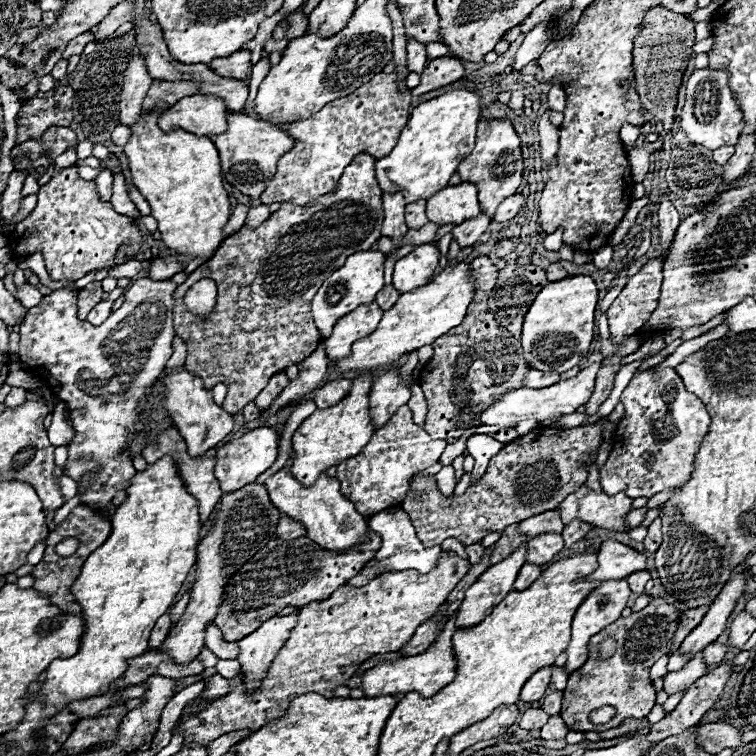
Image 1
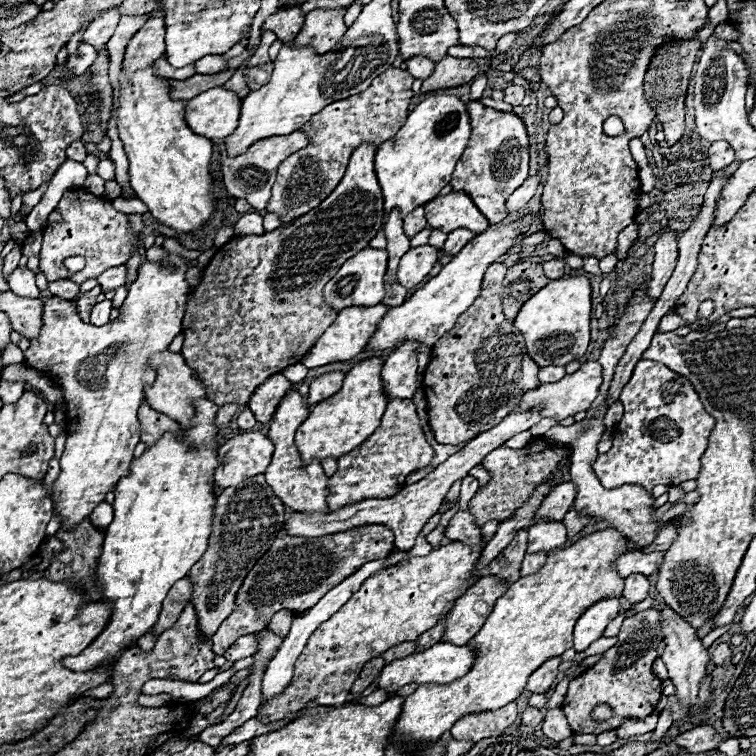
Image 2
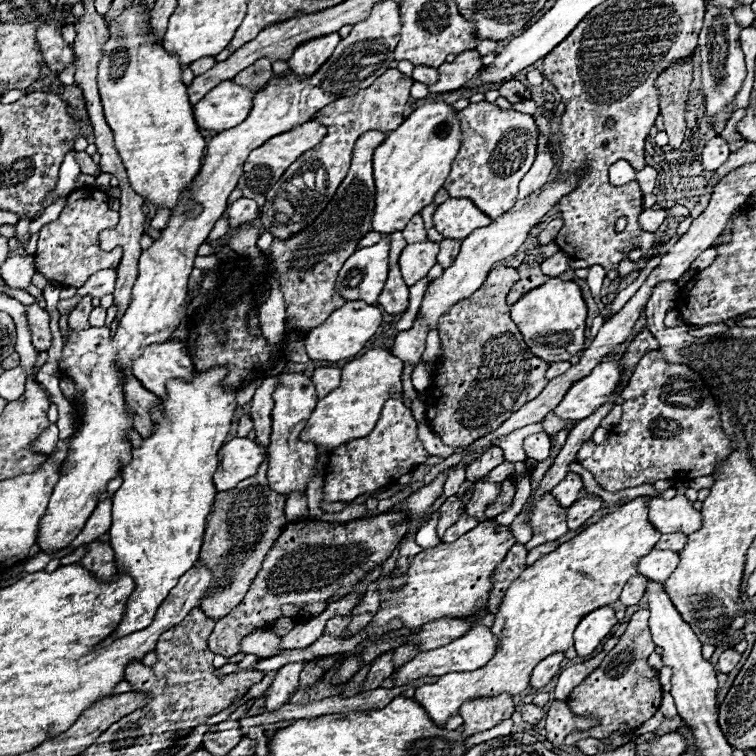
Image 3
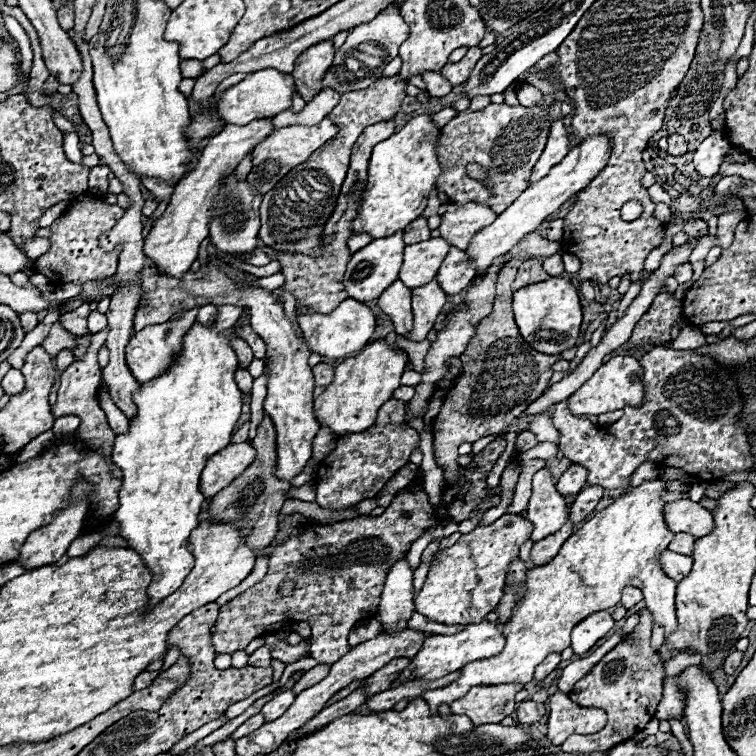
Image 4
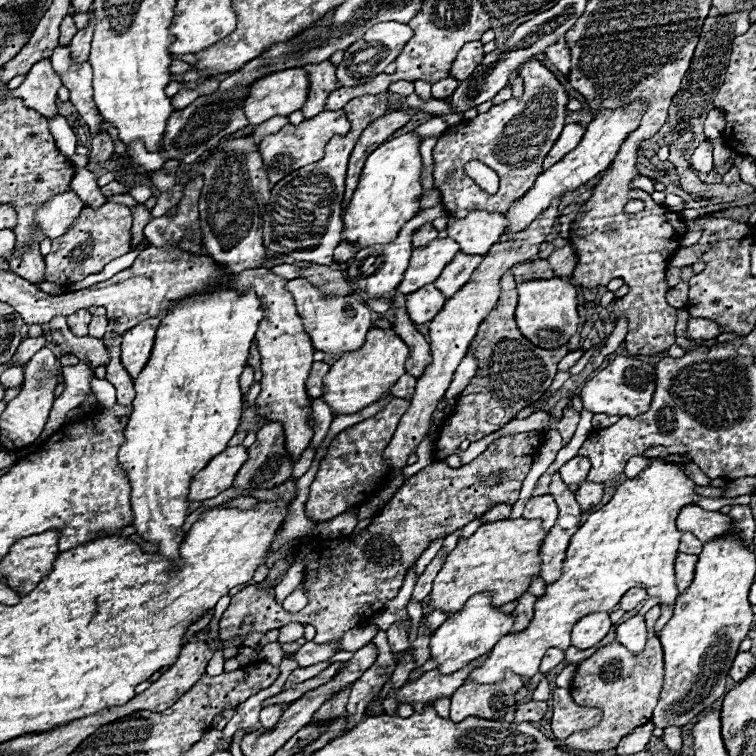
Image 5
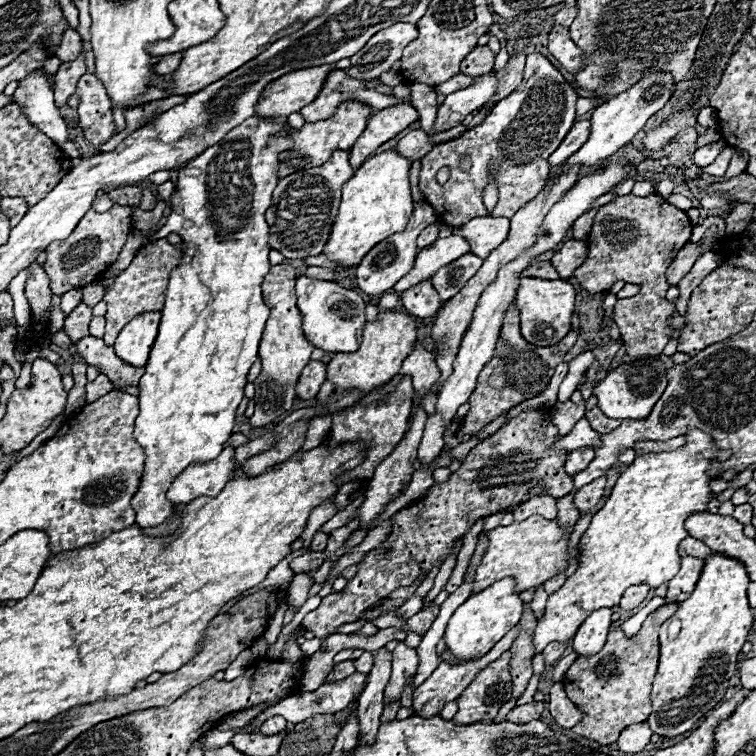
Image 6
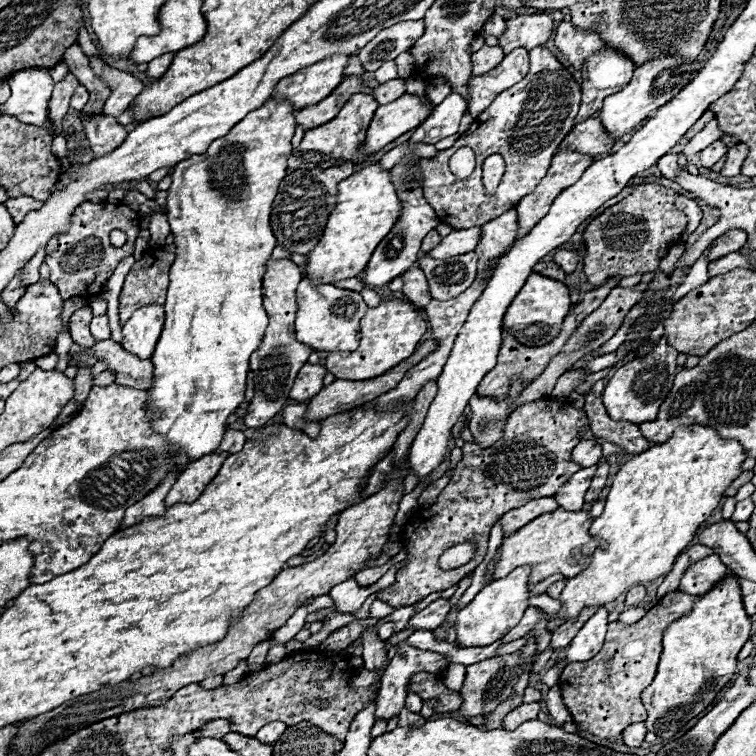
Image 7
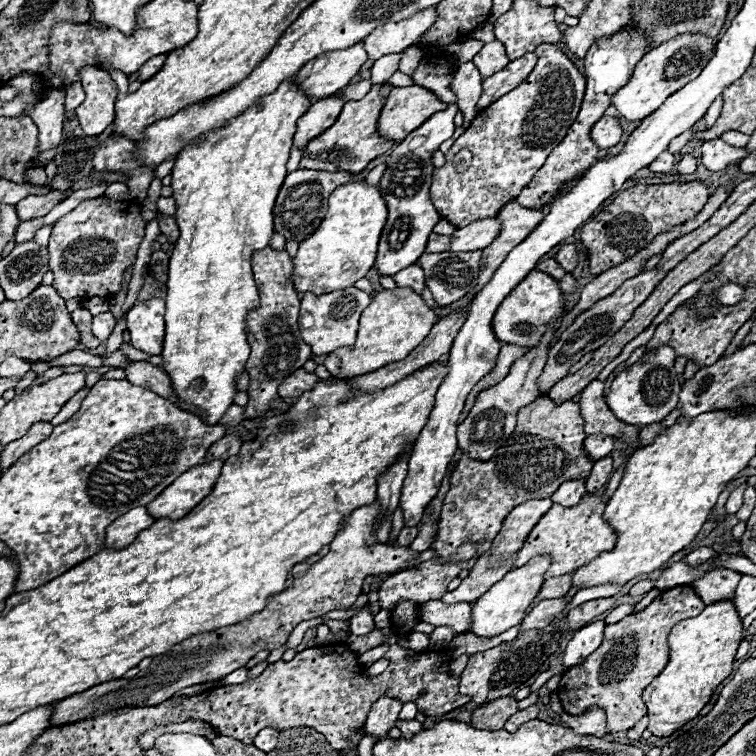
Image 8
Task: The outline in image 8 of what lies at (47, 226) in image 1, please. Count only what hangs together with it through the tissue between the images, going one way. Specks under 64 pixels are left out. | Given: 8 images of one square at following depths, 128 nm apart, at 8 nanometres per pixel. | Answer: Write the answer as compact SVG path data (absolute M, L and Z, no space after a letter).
M106 196L80 202L70 214L62 216L50 236L48 260L54 272L54 288L68 298L112 298L120 290L124 270L134 264L138 246L144 238L144 220L140 206L132 202L118 202Z

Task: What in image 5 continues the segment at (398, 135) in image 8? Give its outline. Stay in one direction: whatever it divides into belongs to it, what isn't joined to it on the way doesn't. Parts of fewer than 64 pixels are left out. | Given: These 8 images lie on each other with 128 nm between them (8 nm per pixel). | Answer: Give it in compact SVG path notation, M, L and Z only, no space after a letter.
M390 112L390 114L374 120L372 124L368 124L368 128L362 132L360 140L356 142L356 146L354 146L354 150L350 154L350 164L348 164L348 174L346 174L346 192L344 192L344 204L342 204L344 210L350 204L350 198L354 194L354 188L356 188L356 184L360 180L364 162L370 156L370 152L374 148L378 148L378 144L386 142L408 120L410 120L410 116L404 114L404 112Z

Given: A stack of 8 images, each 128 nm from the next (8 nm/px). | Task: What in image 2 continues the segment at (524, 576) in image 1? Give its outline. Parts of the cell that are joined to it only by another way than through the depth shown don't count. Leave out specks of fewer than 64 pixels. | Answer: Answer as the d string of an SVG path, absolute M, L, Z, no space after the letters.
M534 554L534 556L526 556L524 562L522 562L522 570L520 570L520 576L530 576L530 574L536 574L546 562L546 554Z

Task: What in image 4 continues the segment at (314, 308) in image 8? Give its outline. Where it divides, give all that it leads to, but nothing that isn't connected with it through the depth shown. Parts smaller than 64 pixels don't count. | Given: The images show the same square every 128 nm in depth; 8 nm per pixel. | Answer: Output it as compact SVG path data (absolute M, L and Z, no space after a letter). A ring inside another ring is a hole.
M278 272L278 274L272 274L272 276L268 276L268 278L258 278L256 280L256 286L260 286L260 288L264 288L264 290L276 290L276 288L280 288L284 284L284 280L282 280L282 274ZM346 298L332 314L312 314L306 312L306 308L296 308L296 312L306 346L310 348L310 352L316 352L326 358L344 358L360 352L368 344L376 328L374 312L364 302L358 302L354 298Z

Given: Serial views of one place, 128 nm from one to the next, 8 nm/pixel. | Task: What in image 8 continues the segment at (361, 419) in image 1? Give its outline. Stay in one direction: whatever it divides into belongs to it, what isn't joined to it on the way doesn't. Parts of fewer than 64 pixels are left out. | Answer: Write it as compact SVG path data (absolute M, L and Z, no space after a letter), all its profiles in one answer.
M408 288L380 290L360 316L360 330L356 344L330 352L324 366L334 378L354 378L370 374L386 364L404 360L428 336L430 328L436 322L438 318L426 306L422 296L418 296L416 292L410 292Z

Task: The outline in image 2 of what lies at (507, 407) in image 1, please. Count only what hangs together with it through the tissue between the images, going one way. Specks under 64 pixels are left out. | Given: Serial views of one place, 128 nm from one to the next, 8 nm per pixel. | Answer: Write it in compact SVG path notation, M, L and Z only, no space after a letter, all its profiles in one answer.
M586 362L580 366L578 372L568 374L554 384L540 384L538 388L524 392L518 400L518 404L512 408L512 412L528 412L528 410L536 408L542 418L564 420L578 412L586 412L586 408L590 408L590 404L594 402L594 396L596 396L600 384L602 384L602 366L598 362Z

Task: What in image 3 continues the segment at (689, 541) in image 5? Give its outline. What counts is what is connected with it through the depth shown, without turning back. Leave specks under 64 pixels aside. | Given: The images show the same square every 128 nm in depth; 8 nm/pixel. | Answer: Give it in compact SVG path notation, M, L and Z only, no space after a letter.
M674 532L674 534L664 534L664 536L658 540L658 544L656 544L654 548L680 552L680 550L682 550L682 544L686 544L686 534L682 534L682 532Z

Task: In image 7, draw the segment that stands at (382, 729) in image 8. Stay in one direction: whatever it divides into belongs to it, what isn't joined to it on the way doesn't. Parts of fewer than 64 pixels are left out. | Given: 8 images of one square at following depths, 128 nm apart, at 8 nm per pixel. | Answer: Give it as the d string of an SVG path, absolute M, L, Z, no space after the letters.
M402 644L398 654L390 660L386 666L382 680L380 680L380 690L376 698L376 718L390 720L404 708L406 700L406 688L408 682L414 674L418 672L442 672L448 668L444 656L436 652L426 652L426 650L416 650L412 646Z

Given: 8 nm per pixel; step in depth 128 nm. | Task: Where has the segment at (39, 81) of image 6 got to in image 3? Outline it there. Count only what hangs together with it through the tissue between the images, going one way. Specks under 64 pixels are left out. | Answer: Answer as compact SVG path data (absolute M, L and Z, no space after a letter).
M72 150L72 152L66 154L66 158L64 158L64 162L62 162L62 166L60 166L56 188L54 188L54 190L46 196L46 200L42 202L42 210L36 214L36 218L40 218L42 212L44 212L50 204L54 204L54 200L72 194L72 192L78 188L78 186L76 186L78 176L80 176L80 168L78 168L78 164L74 162L74 150Z

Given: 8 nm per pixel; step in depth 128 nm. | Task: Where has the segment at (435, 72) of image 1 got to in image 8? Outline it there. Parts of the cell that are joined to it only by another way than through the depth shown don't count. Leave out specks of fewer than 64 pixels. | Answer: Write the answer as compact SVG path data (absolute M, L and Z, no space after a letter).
M494 40L494 42L484 44L484 48L474 56L472 62L480 70L480 74L486 78L486 76L492 76L494 72L500 72L502 68L506 68L506 64L510 60L504 52L504 46L498 40Z

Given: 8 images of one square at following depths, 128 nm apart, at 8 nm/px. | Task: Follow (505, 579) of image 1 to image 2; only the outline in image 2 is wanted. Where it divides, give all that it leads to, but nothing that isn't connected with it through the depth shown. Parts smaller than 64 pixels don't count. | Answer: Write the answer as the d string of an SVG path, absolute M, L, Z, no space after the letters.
M494 574L482 576L476 584L472 584L456 602L448 614L444 638L456 646L464 646L472 640L472 636L482 628L486 616L492 612L494 602L506 592L510 584Z

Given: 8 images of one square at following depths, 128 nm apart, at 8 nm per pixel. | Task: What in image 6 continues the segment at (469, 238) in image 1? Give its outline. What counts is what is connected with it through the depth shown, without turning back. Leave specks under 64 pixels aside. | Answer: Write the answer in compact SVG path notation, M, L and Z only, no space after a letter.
M474 254L460 256L458 260L450 262L446 268L438 270L438 274L432 278L432 284L442 296L442 300L450 300L462 290L462 286L474 276L474 272L478 272L480 266L482 266L482 258Z

